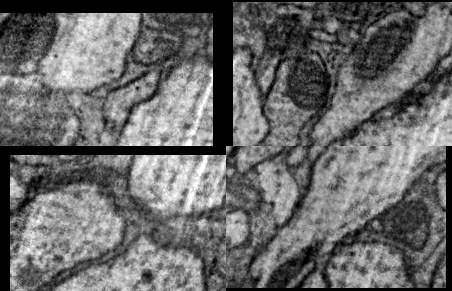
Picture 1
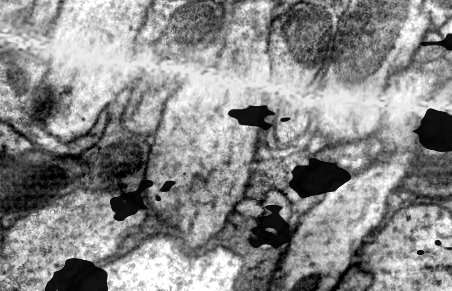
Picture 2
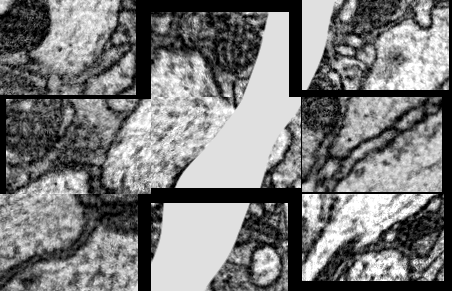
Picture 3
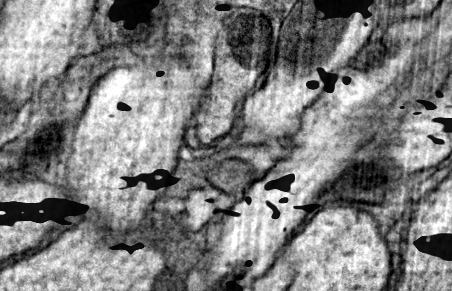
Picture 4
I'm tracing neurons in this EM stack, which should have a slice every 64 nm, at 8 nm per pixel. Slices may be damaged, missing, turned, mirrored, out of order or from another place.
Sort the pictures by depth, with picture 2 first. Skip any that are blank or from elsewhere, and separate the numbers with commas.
2, 4, 1, 3

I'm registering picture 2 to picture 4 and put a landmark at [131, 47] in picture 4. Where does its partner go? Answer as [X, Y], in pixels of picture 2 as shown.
[188, 51]

